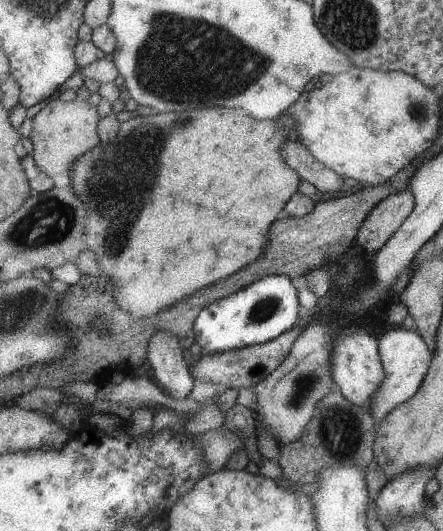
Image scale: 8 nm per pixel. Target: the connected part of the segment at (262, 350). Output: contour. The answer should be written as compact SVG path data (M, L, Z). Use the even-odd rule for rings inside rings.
M309 313L306 318L301 320L301 324L298 322L287 332L266 343L241 348L241 350L229 350L229 352L223 352L223 354L201 355L198 357L199 360L189 362L190 373L196 381L210 382L225 389L254 388L256 384L265 380L271 372L275 372L279 368L279 364L283 364L283 360L293 350L295 340L299 338L306 327L309 327L310 320L311 314Z

